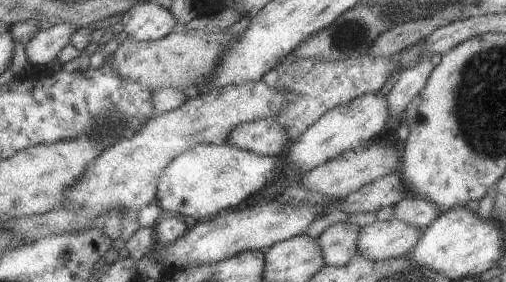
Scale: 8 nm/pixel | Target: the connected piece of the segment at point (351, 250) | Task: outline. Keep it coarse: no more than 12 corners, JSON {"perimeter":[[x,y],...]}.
{"perimeter":[[349,221],[317,238],[327,266],[359,256],[360,227]]}

